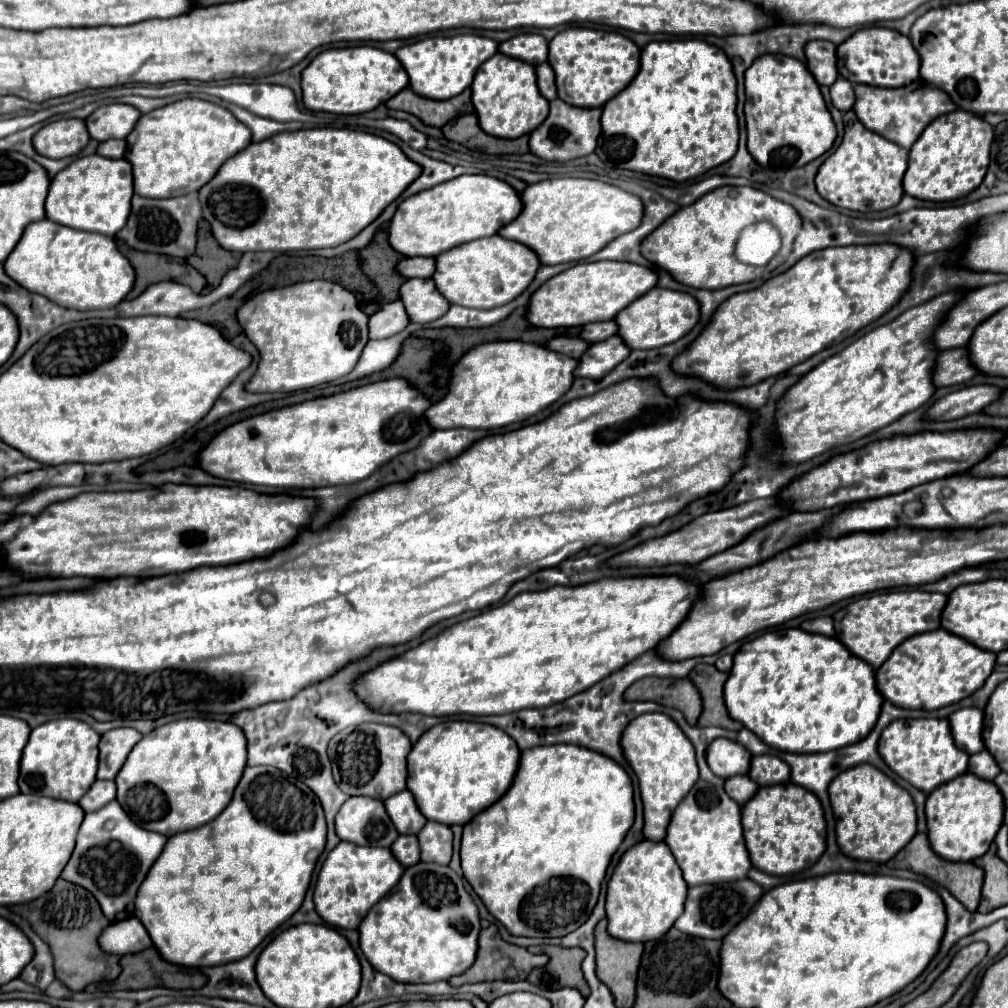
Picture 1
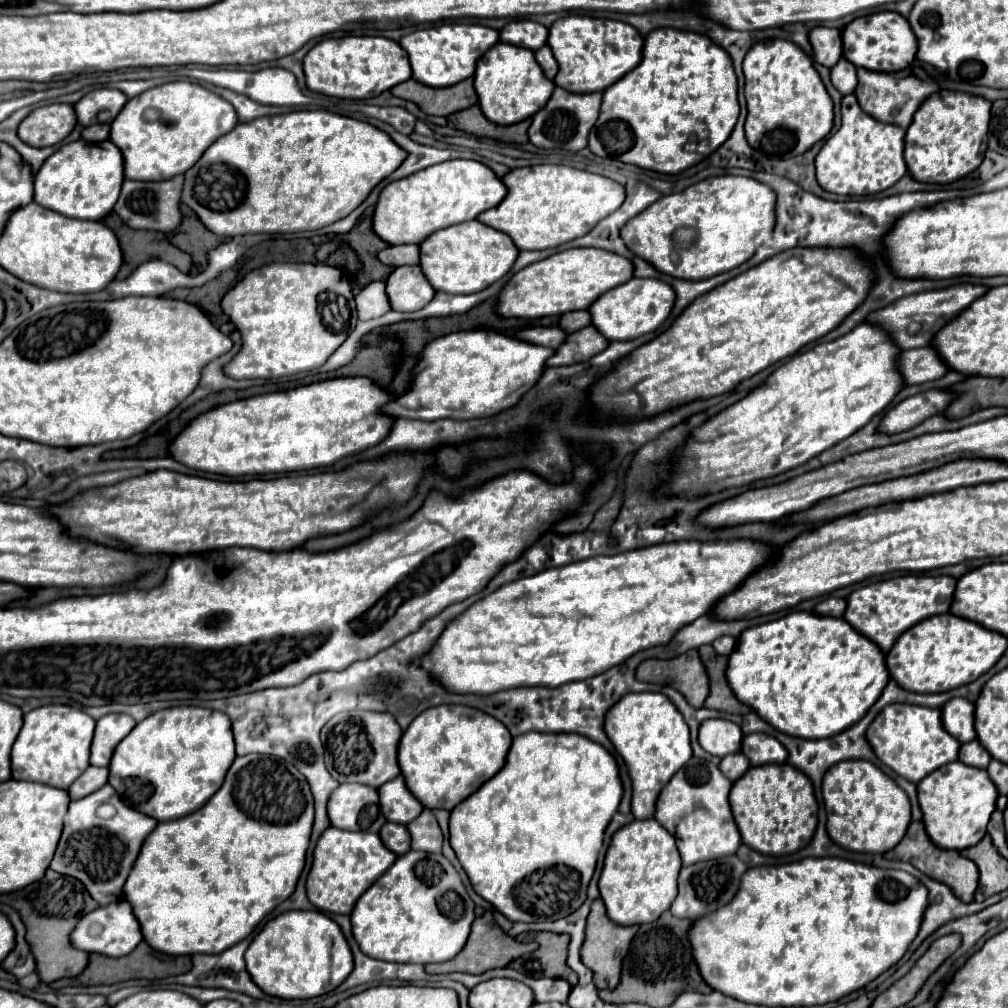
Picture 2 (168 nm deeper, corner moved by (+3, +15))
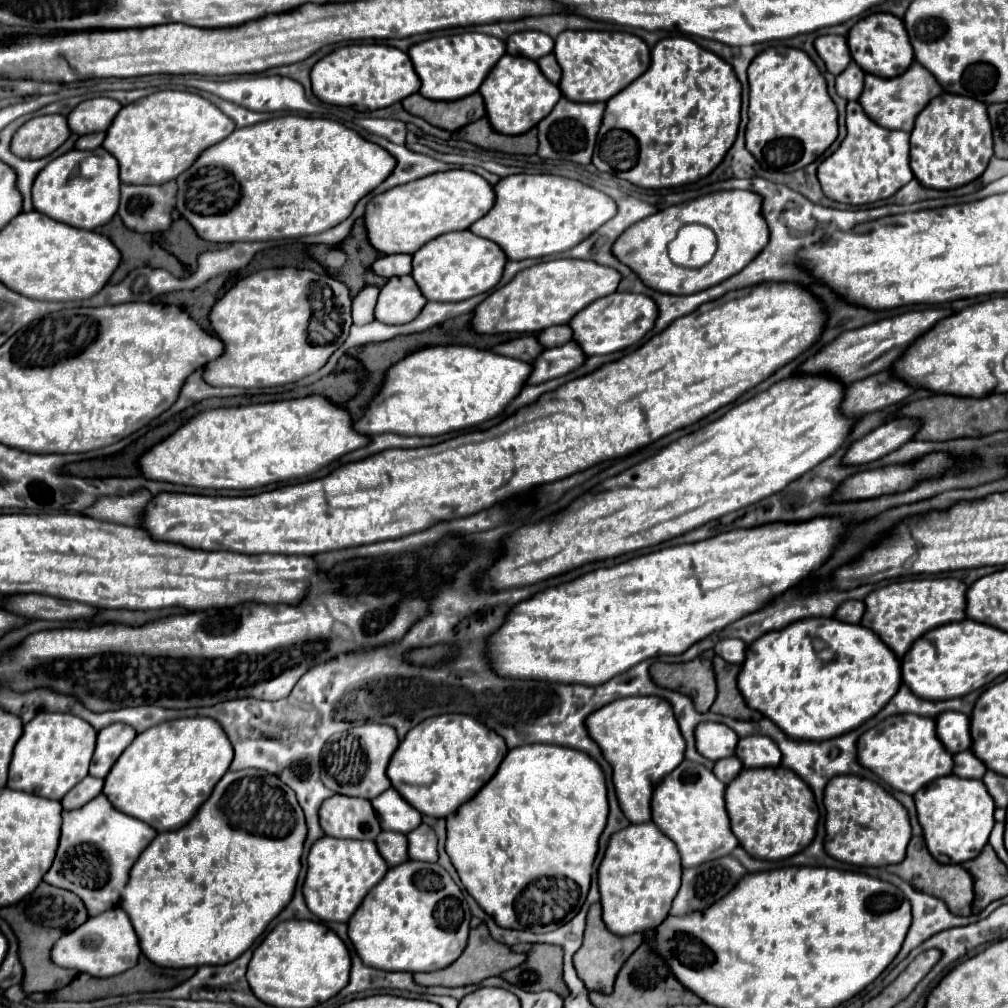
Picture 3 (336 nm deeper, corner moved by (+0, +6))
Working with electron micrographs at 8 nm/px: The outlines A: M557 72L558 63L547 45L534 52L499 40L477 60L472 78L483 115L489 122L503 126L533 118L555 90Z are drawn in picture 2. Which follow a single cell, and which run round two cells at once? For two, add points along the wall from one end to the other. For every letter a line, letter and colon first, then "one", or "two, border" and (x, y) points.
A: two, border (534, 52), (534, 58), (541, 71), (549, 79), (553, 80)

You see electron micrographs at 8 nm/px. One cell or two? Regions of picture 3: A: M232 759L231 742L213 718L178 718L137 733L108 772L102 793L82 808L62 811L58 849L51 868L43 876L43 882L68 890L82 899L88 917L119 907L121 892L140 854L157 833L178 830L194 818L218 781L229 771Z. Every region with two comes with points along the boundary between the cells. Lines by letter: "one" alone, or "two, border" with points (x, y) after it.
A: two, border (103, 792), (108, 801), (120, 812), (127, 813), (146, 822), (157, 832)

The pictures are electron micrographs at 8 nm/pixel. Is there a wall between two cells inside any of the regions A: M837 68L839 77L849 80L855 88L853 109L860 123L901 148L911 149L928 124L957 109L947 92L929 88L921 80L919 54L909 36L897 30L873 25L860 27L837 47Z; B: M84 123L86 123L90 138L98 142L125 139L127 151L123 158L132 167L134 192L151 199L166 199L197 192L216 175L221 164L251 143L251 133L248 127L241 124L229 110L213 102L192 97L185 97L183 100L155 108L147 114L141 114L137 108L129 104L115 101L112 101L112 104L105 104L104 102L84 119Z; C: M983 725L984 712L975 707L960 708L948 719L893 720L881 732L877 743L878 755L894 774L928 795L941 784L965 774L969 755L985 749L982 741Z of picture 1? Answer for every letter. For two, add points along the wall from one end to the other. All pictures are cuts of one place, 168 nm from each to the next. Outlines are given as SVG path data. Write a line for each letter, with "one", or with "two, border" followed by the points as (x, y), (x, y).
A: two, border (919, 78), (901, 87), (881, 87), (866, 83), (856, 83), (853, 85)
B: two, border (141, 114), (134, 126), (125, 138)
C: two, border (948, 719), (947, 722), (953, 743), (968, 755)

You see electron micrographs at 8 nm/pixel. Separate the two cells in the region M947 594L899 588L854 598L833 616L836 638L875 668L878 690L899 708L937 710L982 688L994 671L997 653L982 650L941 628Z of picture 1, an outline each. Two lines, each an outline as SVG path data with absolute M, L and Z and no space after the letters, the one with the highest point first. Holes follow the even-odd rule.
M899 588L854 598L833 616L836 638L877 671L904 640L941 628L941 614L947 601L947 594L918 588Z
M937 628L937 630L916 634L916 636L904 640L892 651L888 660L875 671L875 678L882 697L899 708L934 711L959 703L962 699L970 697L972 693L982 688L985 680L994 671L996 664L997 653L982 650L979 646L974 646L964 638L955 636L944 628Z

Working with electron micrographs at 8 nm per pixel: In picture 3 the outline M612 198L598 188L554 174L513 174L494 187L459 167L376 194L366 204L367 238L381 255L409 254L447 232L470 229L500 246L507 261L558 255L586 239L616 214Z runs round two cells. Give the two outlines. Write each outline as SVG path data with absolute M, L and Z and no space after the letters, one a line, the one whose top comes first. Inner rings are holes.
M459 167L419 178L376 194L366 204L367 238L381 255L409 254L447 232L467 230L495 202L493 187L482 176Z
M513 174L501 178L493 187L495 202L491 210L470 226L470 232L500 246L507 261L519 261L558 255L586 239L593 231L608 222L616 214L617 206L612 198L598 188L586 186L578 180L554 176L554 174Z

